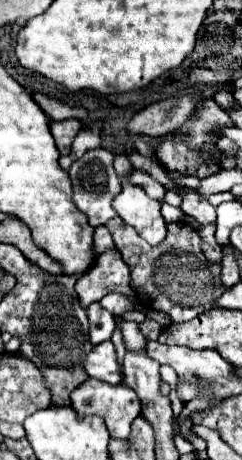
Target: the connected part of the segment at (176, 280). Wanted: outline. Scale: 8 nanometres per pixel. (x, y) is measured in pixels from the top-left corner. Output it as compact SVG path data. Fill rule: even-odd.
M114 217L106 223L112 239L122 253L122 259L130 267L130 287L136 293L140 305L148 311L160 311L172 317L172 323L190 321L196 315L216 307L220 295L224 295L226 287L220 281L220 263L210 263L202 249L200 233L184 223L168 223L168 235L156 247L144 243L132 227L124 225L120 217Z

